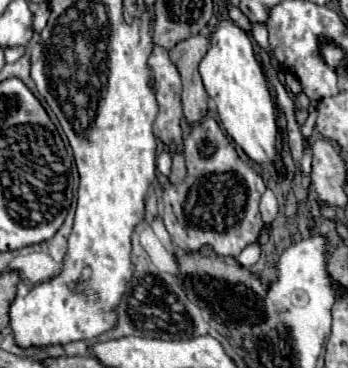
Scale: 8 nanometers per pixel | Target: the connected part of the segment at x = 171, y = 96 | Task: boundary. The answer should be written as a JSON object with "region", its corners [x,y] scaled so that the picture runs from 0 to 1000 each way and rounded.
{"region":[[[448,125],[431,147],[425,163],[443,207],[443,245],[448,245],[448,272],[460,283],[460,310],[443,332],[443,364],[471,386],[523,386],[523,353],[517,353],[517,326],[523,326],[523,283],[517,283],[517,201],[506,179],[483,158],[483,136]]]}

